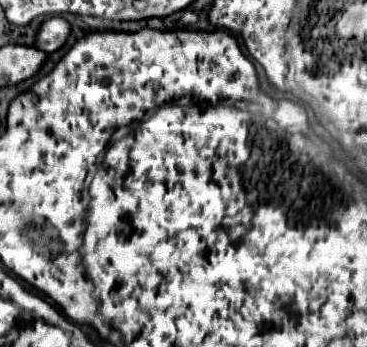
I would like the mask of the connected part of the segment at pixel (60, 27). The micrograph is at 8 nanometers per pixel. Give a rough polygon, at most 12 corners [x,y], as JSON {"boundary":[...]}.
{"boundary":[[61,17],[41,23],[35,47],[53,53],[65,43],[69,23]]}

